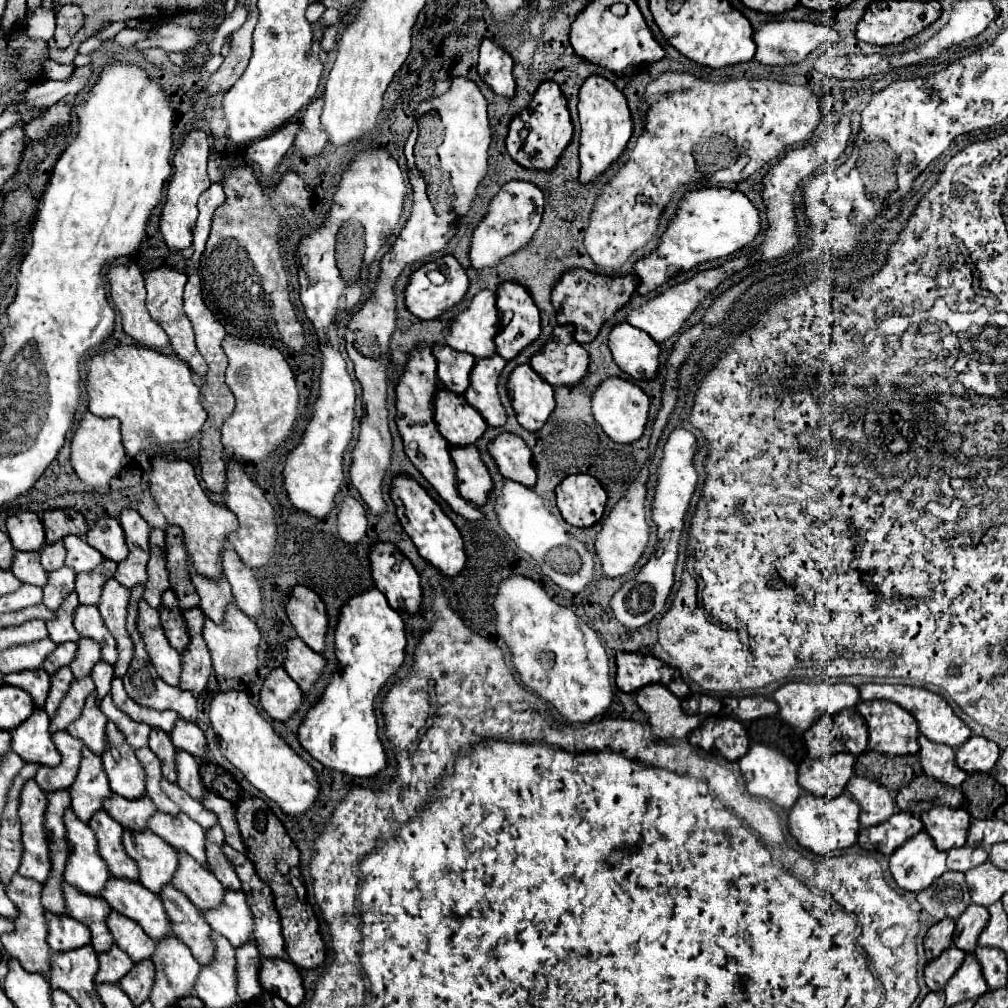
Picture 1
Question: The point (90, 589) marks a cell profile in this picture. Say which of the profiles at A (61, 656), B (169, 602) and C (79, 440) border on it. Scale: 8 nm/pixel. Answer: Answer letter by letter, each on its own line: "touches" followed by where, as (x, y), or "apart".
A: apart
B: apart
C: apart

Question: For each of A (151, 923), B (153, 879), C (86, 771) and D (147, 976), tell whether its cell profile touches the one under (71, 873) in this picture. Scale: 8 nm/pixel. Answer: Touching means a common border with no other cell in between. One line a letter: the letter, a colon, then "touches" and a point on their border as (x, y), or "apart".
A: touches (105, 886)
B: apart
C: touches (78, 816)
D: apart

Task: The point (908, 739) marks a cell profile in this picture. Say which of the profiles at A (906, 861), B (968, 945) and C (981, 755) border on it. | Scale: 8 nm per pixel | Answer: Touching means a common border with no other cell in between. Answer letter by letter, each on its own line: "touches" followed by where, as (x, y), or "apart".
A: apart
B: apart
C: apart

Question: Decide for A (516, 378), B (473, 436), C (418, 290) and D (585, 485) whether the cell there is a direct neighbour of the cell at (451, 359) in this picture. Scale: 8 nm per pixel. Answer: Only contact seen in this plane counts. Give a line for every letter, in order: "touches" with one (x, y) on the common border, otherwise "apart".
A: apart
B: touches (451, 392)
C: apart
D: apart

